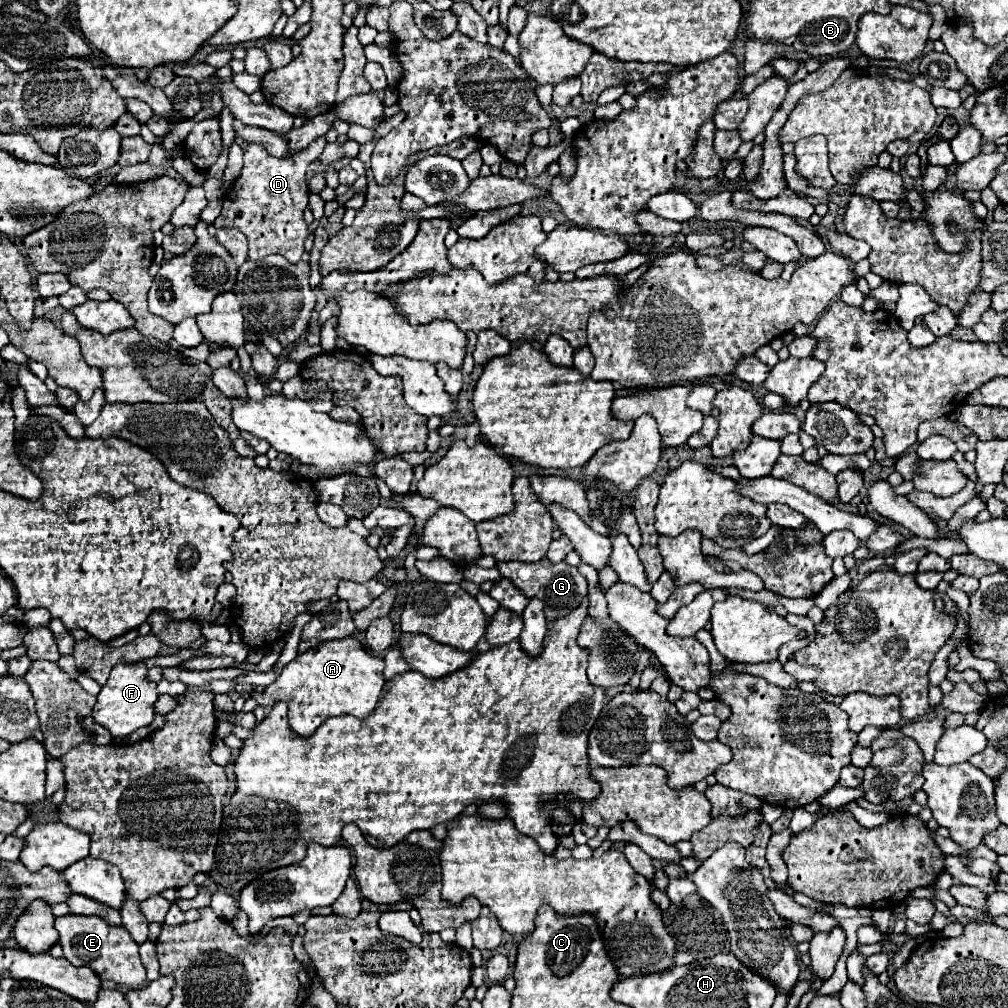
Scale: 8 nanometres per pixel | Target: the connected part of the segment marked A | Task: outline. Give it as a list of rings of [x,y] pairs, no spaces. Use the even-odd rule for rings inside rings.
[[[344,637],[340,641],[326,641],[320,647],[300,653],[290,661],[278,679],[266,687],[264,693],[256,693],[254,699],[270,707],[278,701],[288,703],[288,725],[300,737],[310,737],[326,719],[334,715],[354,715],[358,719],[368,717],[384,687],[384,659],[372,655],[356,637]]]

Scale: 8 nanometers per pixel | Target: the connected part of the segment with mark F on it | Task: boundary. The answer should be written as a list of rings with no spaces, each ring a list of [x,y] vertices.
[[[144,661],[140,663],[120,663],[110,671],[110,677],[102,691],[98,693],[98,701],[94,705],[92,717],[96,723],[106,727],[112,737],[128,737],[140,727],[146,727],[154,719],[152,705],[158,699],[158,689],[156,683],[148,679],[148,667]]]

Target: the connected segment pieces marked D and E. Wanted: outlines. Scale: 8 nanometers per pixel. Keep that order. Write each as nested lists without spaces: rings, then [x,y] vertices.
[[[320,137],[302,153],[292,157],[272,157],[258,143],[248,143],[244,149],[244,169],[236,183],[226,191],[222,213],[214,227],[236,227],[248,239],[248,259],[258,261],[266,255],[282,255],[286,261],[298,263],[304,253],[304,241],[308,237],[308,225],[304,223],[304,209],[308,205],[306,171],[308,165],[320,157],[326,147],[326,139]]]
[[[64,915],[56,917],[56,929],[60,933],[60,945],[64,957],[76,967],[90,967],[100,979],[114,981],[120,987],[140,987],[146,983],[146,969],[138,955],[138,945],[132,941],[124,927],[112,927],[100,917]]]

